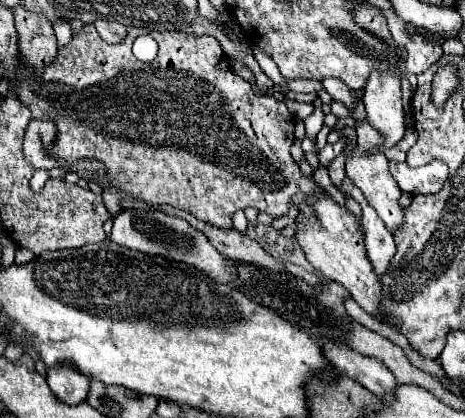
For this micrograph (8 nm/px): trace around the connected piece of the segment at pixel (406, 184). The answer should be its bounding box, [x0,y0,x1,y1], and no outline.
[390,162,448,194]

